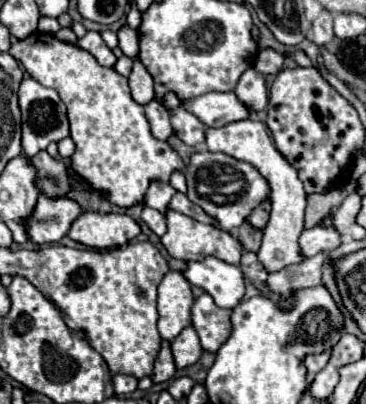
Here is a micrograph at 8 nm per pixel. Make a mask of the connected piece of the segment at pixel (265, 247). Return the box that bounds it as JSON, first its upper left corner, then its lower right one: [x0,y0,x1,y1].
[205,120,307,272]

